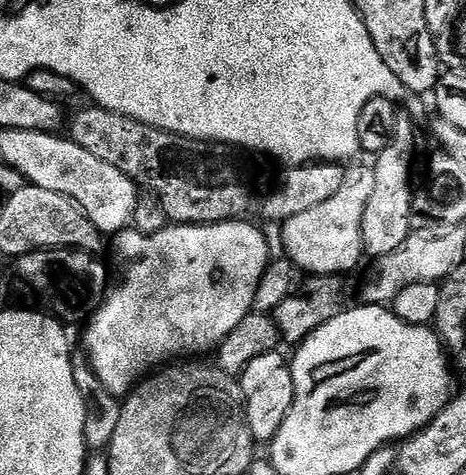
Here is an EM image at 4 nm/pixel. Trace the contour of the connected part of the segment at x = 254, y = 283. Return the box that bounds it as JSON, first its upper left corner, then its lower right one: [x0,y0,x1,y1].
[85,219,271,399]

